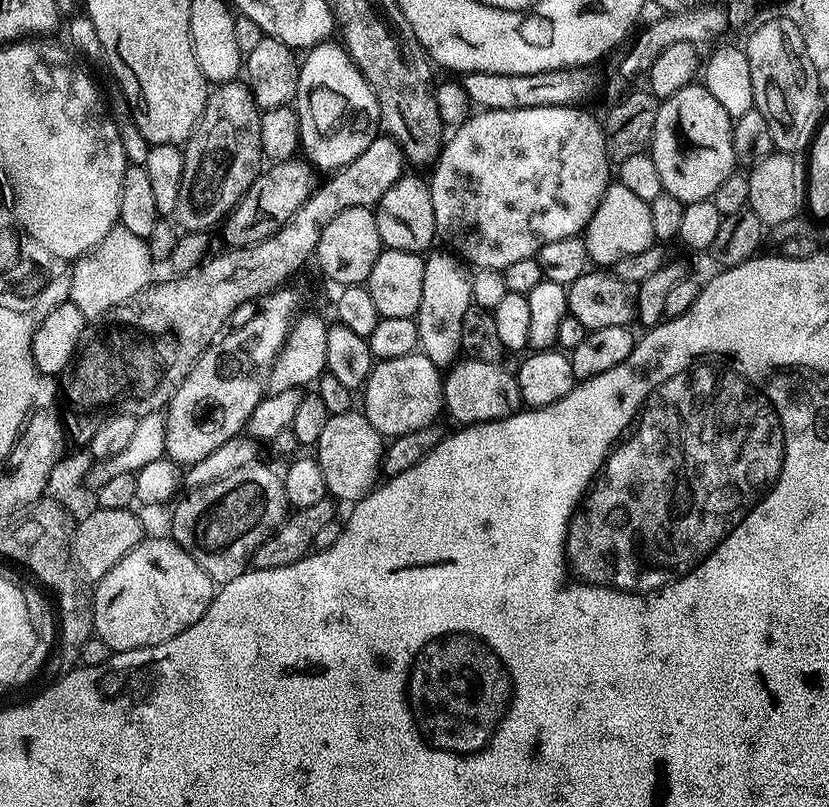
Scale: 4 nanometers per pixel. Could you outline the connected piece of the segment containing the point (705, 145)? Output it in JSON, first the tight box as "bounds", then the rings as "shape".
{"bounds":[650,82,738,203],"shape":[[[693,82],[678,90],[670,98],[659,101],[658,118],[650,154],[658,174],[662,177],[664,191],[682,203],[711,200],[714,190],[737,171],[738,161],[732,141],[733,117],[722,110],[722,105],[706,90],[703,83]]]}

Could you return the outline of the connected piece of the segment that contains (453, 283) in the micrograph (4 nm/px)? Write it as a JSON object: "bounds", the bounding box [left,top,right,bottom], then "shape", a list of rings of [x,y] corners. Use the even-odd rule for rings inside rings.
{"bounds":[415,251,472,369],"shape":[[[431,251],[424,259],[422,302],[415,316],[419,326],[419,347],[436,368],[449,369],[463,351],[462,318],[472,306],[472,284],[467,267],[449,251]]]}

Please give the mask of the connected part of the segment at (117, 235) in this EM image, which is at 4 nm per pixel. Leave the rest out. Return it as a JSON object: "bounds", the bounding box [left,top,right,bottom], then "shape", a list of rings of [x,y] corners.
{"bounds":[68,227,154,318],"shape":[[[115,227],[98,242],[91,252],[79,257],[71,265],[72,285],[68,291],[70,302],[82,310],[86,318],[103,317],[107,309],[128,300],[136,292],[149,287],[154,265],[150,258],[148,241],[130,230]]]}

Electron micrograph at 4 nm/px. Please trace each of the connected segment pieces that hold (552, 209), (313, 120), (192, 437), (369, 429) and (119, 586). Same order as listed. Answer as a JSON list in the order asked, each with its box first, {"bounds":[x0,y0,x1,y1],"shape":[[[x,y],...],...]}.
[{"bounds":[430,105,614,238],"shape":[[[542,105],[537,108],[492,111],[480,110],[472,115],[461,128],[455,129],[445,139],[444,147],[440,150],[440,158],[431,169],[430,187],[432,189],[432,201],[434,202],[434,218],[436,219],[437,232],[442,228],[448,228],[448,232],[456,232],[456,220],[460,216],[520,216],[516,224],[532,224],[536,232],[552,232],[552,236],[566,238],[567,236],[580,236],[587,228],[598,202],[602,202],[602,194],[606,194],[610,177],[614,168],[610,163],[606,138],[604,137],[604,126],[599,119],[595,120],[588,112],[583,112],[583,107],[564,107],[562,105]]]},{"bounds":[294,42,381,170],"shape":[[[323,42],[307,49],[306,55],[300,60],[300,73],[298,74],[298,90],[294,107],[300,119],[300,146],[303,155],[313,165],[321,164],[329,170],[339,170],[354,162],[370,142],[374,142],[381,131],[380,107],[376,97],[375,88],[371,88],[366,78],[358,70],[356,63],[350,58],[343,43]]]},{"bounds":[164,347,262,466],"shape":[[[219,347],[208,348],[196,359],[196,364],[186,374],[182,386],[168,403],[164,416],[164,450],[167,459],[176,461],[181,466],[191,466],[194,462],[202,462],[206,454],[218,450],[222,442],[230,442],[230,438],[241,435],[245,431],[248,419],[259,406],[262,393],[262,380],[256,377],[256,372],[248,364],[235,364],[228,356],[219,352]]]},{"bounds":[314,410,385,502],"shape":[[[353,410],[346,414],[329,416],[326,427],[322,429],[322,438],[318,438],[314,446],[314,458],[318,466],[322,466],[328,496],[336,502],[355,502],[371,494],[382,476],[385,447],[385,437],[374,430],[374,426],[370,426],[363,411]]]},{"bounds":[92,538,214,652],"shape":[[[145,538],[118,566],[95,581],[92,626],[98,639],[116,652],[154,646],[194,626],[206,614],[213,595],[214,581],[184,547],[171,538]]]}]

